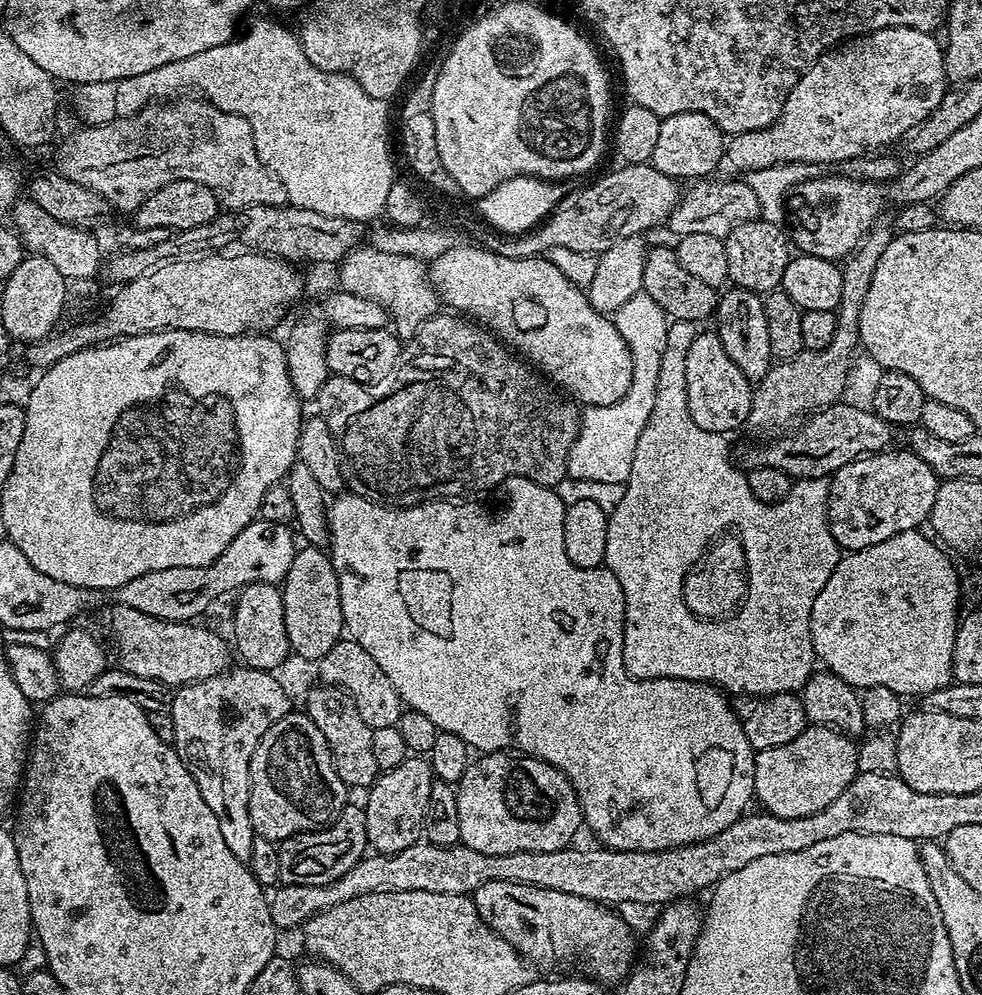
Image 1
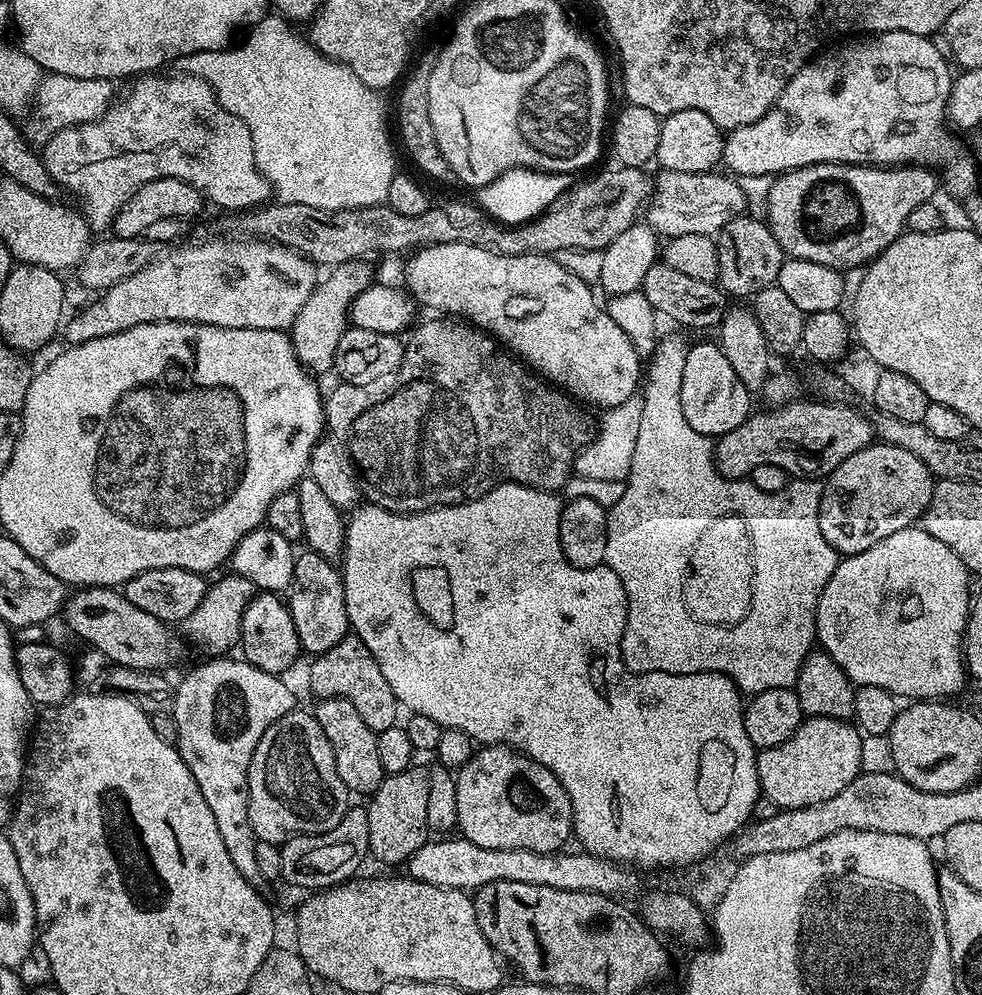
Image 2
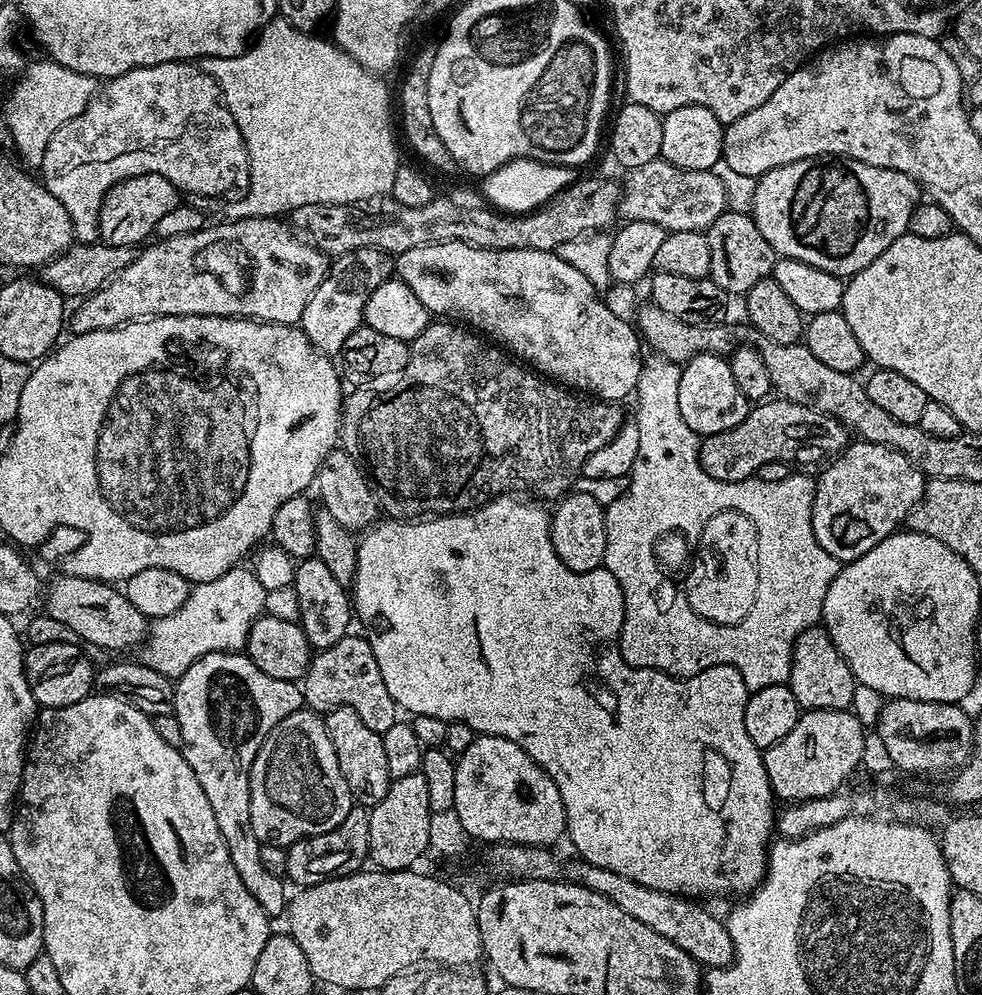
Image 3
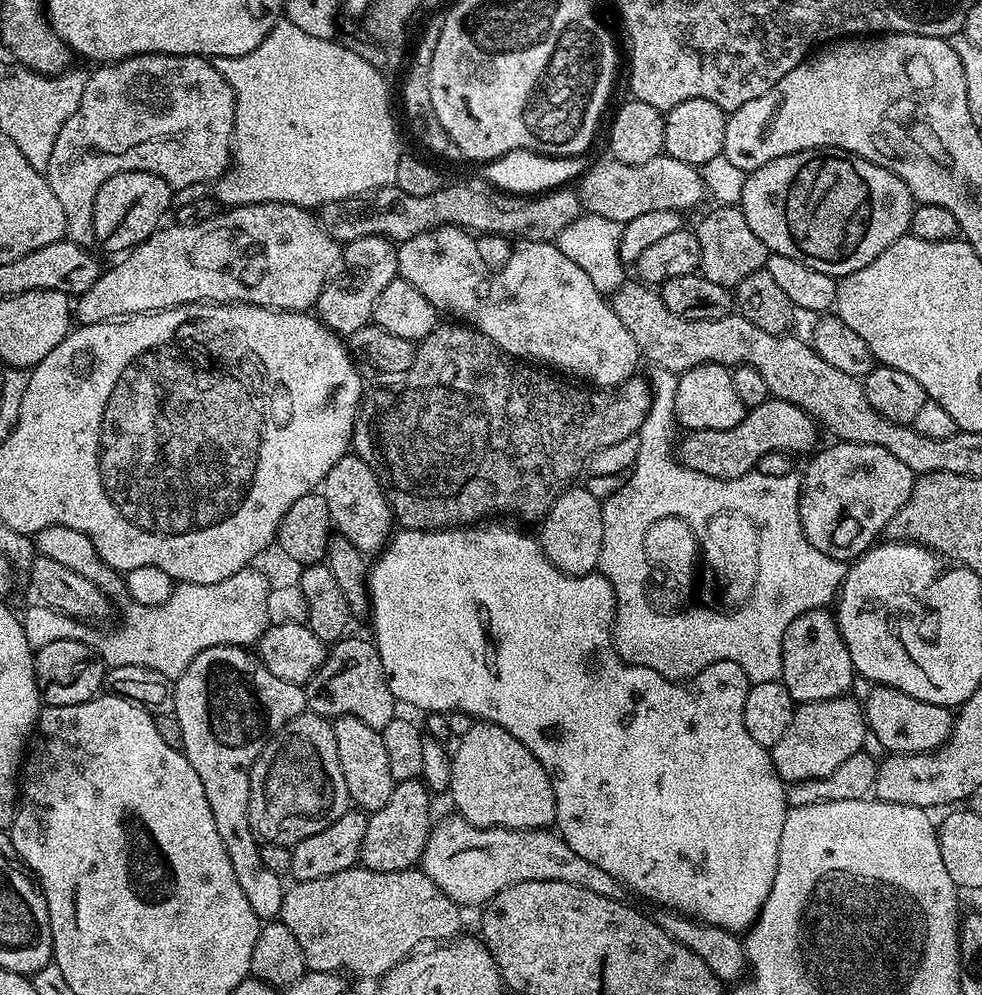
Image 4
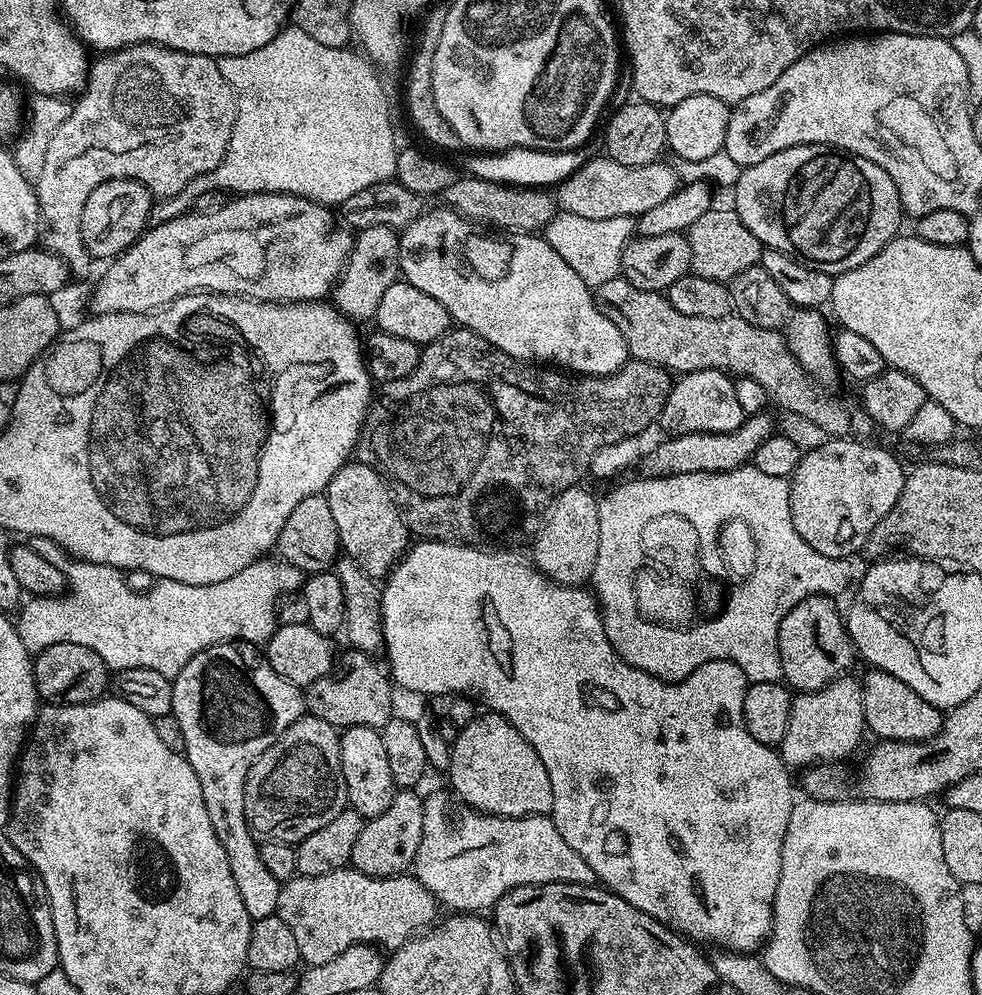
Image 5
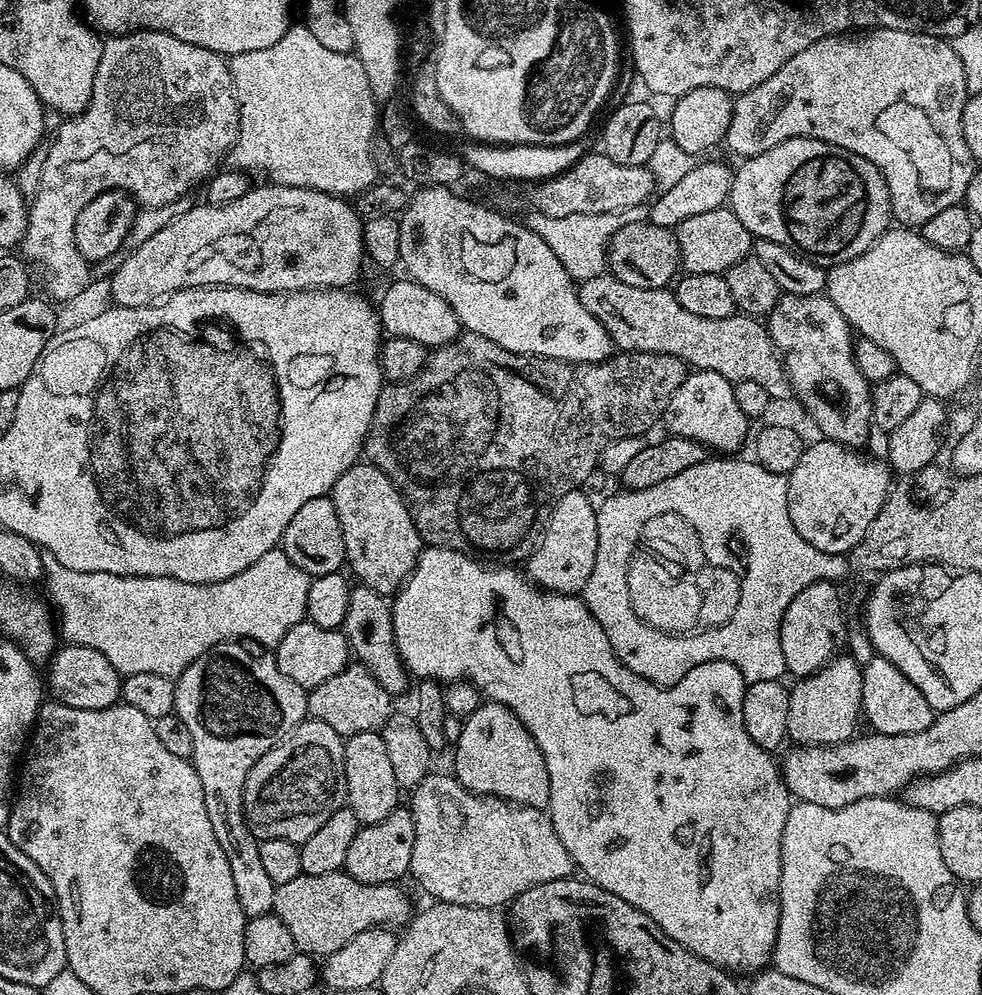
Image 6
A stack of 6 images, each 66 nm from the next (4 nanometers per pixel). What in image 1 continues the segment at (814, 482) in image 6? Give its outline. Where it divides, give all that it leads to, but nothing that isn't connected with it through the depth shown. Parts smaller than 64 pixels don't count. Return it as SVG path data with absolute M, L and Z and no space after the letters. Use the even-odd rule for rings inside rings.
M885 450L883 452L875 452L873 456L864 456L861 460L850 462L830 477L830 498L828 499L828 528L834 534L837 544L841 549L848 552L857 552L863 548L874 546L878 542L886 542L886 538L890 538L894 534L902 534L903 532L910 532L921 527L920 523L927 521L932 515L932 507L934 506L934 498L938 494L941 486L941 481L934 474L934 470L930 470L930 466L926 462L922 462L922 458L915 456L910 450L903 450L904 452L896 452L897 450Z

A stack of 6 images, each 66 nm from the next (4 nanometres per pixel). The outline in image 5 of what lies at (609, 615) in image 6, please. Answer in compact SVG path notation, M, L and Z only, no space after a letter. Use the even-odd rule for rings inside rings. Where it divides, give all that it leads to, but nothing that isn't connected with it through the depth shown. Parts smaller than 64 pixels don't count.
M745 466L745 467L743 467L743 468L735 468L735 469L734 469L734 470L730 470L730 471L729 471L729 472L699 472L699 473L698 473L698 474L678 474L678 475L677 475L677 476L662 476L662 477L659 477L659 478L652 478L652 479L648 479L648 478L639 478L639 479L640 479L640 480L632 480L632 481L630 481L630 482L629 482L629 484L628 484L628 485L624 485L624 484L620 484L620 483L617 483L617 484L616 484L616 485L615 485L615 486L612 486L612 487L616 487L616 486L617 486L617 488L612 488L612 489L610 489L610 490L609 490L609 492L608 492L608 501L606 501L606 502L605 502L605 501L603 501L603 502L600 502L600 503L598 503L598 538L599 538L599 539L600 539L600 541L599 541L599 542L598 542L598 558L597 558L597 559L596 559L596 561L595 561L595 562L594 562L594 574L593 574L593 575L592 575L592 578L591 578L591 581L590 581L590 588L591 588L591 591L592 591L592 592L593 592L593 593L594 593L594 595L595 595L595 598L596 598L596 602L597 602L597 605L598 605L598 607L599 607L599 609L600 609L600 617L601 617L601 618L602 618L602 622L603 622L603 623L604 623L604 629L605 629L605 630L606 630L606 638L610 638L610 646L614 646L614 650L615 650L615 651L616 651L616 653L618 653L618 654L619 654L619 655L620 655L620 656L621 656L621 658L622 658L622 659L623 659L623 660L625 660L625 662L626 662L626 663L627 663L627 664L629 664L629 665L630 665L630 666L634 666L634 667L635 667L635 668L637 668L637 669L638 669L638 670L646 670L646 674L650 674L650 675L651 675L651 676L653 676L653 677L654 677L654 678L658 678L658 679L659 679L659 680L664 680L664 679L665 679L665 678L667 678L667 676L668 676L668 666L670 666L670 664L674 664L674 666L672 666L672 676L676 676L676 677L678 677L678 672L676 672L676 670L678 670L678 660L670 660L670 654L678 654L678 640L676 640L676 638L678 638L678 636L676 636L676 634L678 634L678 630L666 630L666 629L665 629L665 628L662 628L662 627L659 627L659 626L654 626L654 622L644 622L644 621L643 621L643 619L642 619L642 618L641 618L641 616L640 616L640 613L639 613L639 611L638 611L638 609L637 609L637 606L636 606L636 604L634 604L634 603L633 603L633 600L632 600L632 599L631 599L631 598L630 598L630 570L635 570L635 568L636 568L636 562L637 562L637 561L638 561L638 560L639 560L639 554L641 554L641 547L639 547L639 546L638 546L638 545L640 545L640 541L639 541L639 538L640 538L640 535L641 535L641 534L642 534L642 533L643 533L643 528L644 528L644 527L645 527L645 526L646 526L646 522L649 522L649 521L651 521L651 519L652 519L652 518L653 518L653 517L656 517L656 516L657 516L657 515L658 515L658 514L661 514L661 513L670 513L670 512L673 512L673 511L674 511L674 510L675 510L675 511L676 511L676 512L677 512L677 513L683 513L683 517L684 517L684 518L686 518L686 520L687 520L687 521L688 521L688 522L690 522L690 523L691 523L691 525L693 525L693 526L694 526L694 528L695 528L695 529L697 529L697 530L698 530L698 531L699 531L699 537L700 537L700 539L701 539L701 541L702 541L702 542L704 542L704 543L705 543L705 544L706 544L706 546L711 546L711 545L713 545L713 537L714 537L714 534L715 534L715 533L717 533L717 529L718 529L718 528L719 528L719 527L720 527L720 525L721 525L721 521L727 521L727 520L741 520L741 519L748 519L748 520L749 520L749 523L750 523L750 524L752 524L752 529L753 529L753 530L755 530L755 532L756 532L756 540L760 540L760 564L756 564L756 576L752 576L752 584L748 584L748 588L744 588L744 592L740 592L740 597L738 597L738 602L737 602L737 603L736 603L736 604L737 604L737 605L738 605L738 606L741 606L741 608L746 608L746 607L747 607L747 606L750 606L750 612L744 612L744 628L730 628L730 622L728 622L728 628L720 628L720 634L722 634L722 636L736 636L736 638L738 638L738 640L744 640L744 642L738 642L738 646L742 646L742 648L738 648L738 650L736 650L736 652L744 652L744 658L742 658L742 660L739 660L739 661L738 661L738 662L742 662L742 667L741 667L741 670L743 670L743 671L744 671L744 673L745 673L745 674L746 674L746 678L747 678L747 679L748 679L748 683L749 683L749 684L757 684L757 683L758 683L758 682L777 682L777 681L779 681L779 680L780 680L780 679L781 679L781 675L780 675L780 655L779 655L779 654L778 654L778 626L779 626L779 625L780 625L780 623L781 623L781 622L782 622L782 618L786 618L786 614L787 614L787 613L788 613L788 612L789 612L789 611L790 611L790 610L794 610L794 606L798 606L798 602L802 602L802 601L803 601L803 600L805 600L805 599L806 599L806 598L807 598L807 597L808 597L808 596L831 596L831 597L833 597L833 598L836 598L836 597L839 597L839 595L838 595L838 594L839 594L839 592L844 592L844 591L846 591L846 590L847 590L847 588L848 588L848 583L850 583L850 584L849 584L849 588L850 588L850 585L851 585L851 584L852 584L852 583L853 583L853 580L852 580L852 563L853 563L853 561L852 561L852 560L851 560L851 559L848 559L848 558L826 558L826 554L818 554L818 550L814 550L814 546L810 546L810 545L809 545L809 544L808 544L808 543L807 543L807 542L805 542L805 541L804 541L804 539L803 539L803 538L802 538L802 534L798 534L798 530L794 530L794 522L793 522L793 521L792 521L792 519L791 519L791 518L790 518L790 486L789 486L789 485L788 485L788 480L787 480L787 479L785 479L785 478L774 478L774 477L773 477L773 476L771 476L771 475L770 475L770 474L762 474L762 470L758 470L758 469L757 469L757 468L753 468L753 467L751 467L751 466Z

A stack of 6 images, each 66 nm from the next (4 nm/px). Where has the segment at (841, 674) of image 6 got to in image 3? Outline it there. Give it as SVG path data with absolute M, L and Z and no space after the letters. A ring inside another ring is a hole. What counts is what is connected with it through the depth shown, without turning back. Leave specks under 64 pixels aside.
M852 710L801 711L794 730L774 746L763 749L764 765L773 797L777 801L799 802L817 800L841 791L848 775L861 767L863 740L866 735L864 724Z

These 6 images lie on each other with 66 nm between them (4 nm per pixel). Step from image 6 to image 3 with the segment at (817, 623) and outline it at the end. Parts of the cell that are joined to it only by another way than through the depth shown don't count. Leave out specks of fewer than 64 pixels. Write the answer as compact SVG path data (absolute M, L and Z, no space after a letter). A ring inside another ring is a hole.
M823 626L807 628L798 639L792 651L790 678L787 683L801 709L848 710L853 707L852 699L858 693L856 679L850 666L834 646Z

